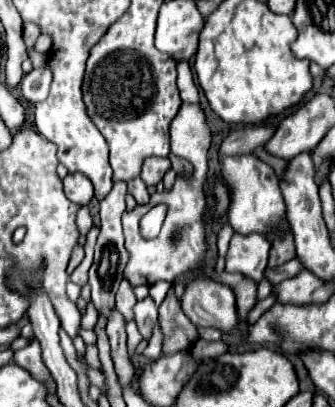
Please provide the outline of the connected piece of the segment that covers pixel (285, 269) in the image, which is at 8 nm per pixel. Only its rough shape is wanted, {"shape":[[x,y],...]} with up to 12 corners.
{"shape":[[293,258],[277,268],[265,268],[263,278],[275,286],[287,276],[295,276],[299,260]]}

